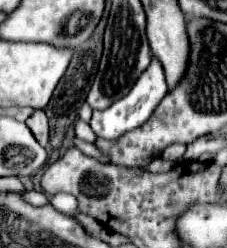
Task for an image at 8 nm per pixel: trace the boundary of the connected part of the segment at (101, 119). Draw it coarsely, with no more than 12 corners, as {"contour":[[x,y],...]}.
{"contour":[[156,58],[110,108],[94,112],[98,138],[142,126],[168,94]]}

